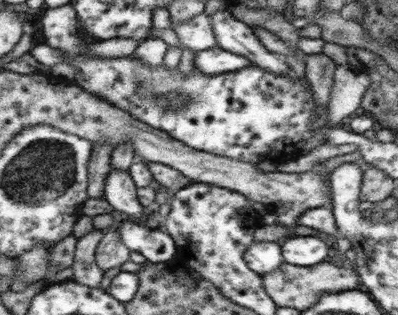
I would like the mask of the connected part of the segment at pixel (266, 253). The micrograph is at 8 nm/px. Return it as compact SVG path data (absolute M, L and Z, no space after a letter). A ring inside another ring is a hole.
M281 241L253 242L247 247L244 255L245 263L249 269L259 275L269 274L283 264Z

